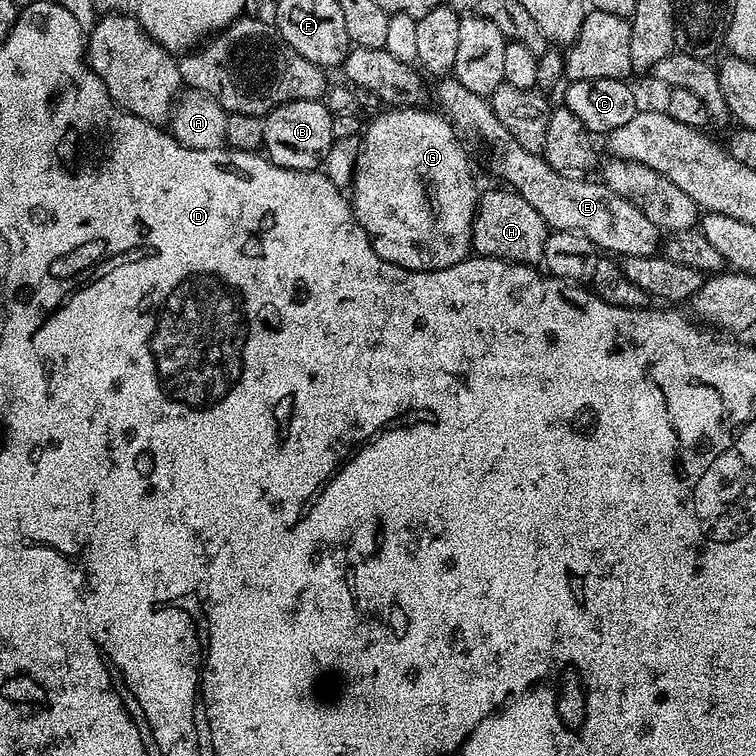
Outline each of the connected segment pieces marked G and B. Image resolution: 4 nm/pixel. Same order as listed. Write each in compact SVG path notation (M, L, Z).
M405 106L403 108L389 107L375 113L372 121L367 121L362 132L360 142L360 153L354 170L352 187L350 189L350 203L354 218L366 230L370 238L372 248L386 262L390 262L399 268L405 268L407 272L433 272L454 266L458 262L467 260L472 252L472 223L476 217L476 201L478 199L478 187L476 180L472 177L472 168L468 165L468 156L464 153L465 141L461 139L451 122L439 111L430 112L426 106Z
M323 99L286 102L263 117L263 151L269 160L279 168L289 168L299 172L315 172L323 165L332 145L333 113Z

